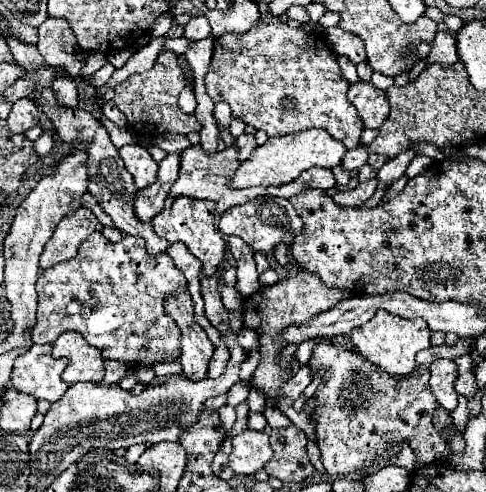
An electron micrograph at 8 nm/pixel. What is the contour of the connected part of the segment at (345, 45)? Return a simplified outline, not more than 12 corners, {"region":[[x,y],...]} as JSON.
{"region":[[340,27],[326,29],[330,47],[354,65],[366,61],[364,43]]}

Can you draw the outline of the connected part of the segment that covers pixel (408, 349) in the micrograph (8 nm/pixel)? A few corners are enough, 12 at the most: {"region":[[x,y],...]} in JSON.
{"region":[[376,313],[354,347],[392,375],[430,347],[426,321]]}

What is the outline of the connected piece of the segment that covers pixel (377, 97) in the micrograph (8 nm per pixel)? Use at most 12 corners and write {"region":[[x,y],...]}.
{"region":[[366,81],[352,83],[348,99],[378,129],[390,113],[386,93]]}

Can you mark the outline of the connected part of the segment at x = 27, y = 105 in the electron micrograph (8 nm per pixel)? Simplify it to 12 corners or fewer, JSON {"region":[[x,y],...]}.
{"region":[[24,97],[12,105],[8,127],[26,133],[38,125],[40,111]]}

